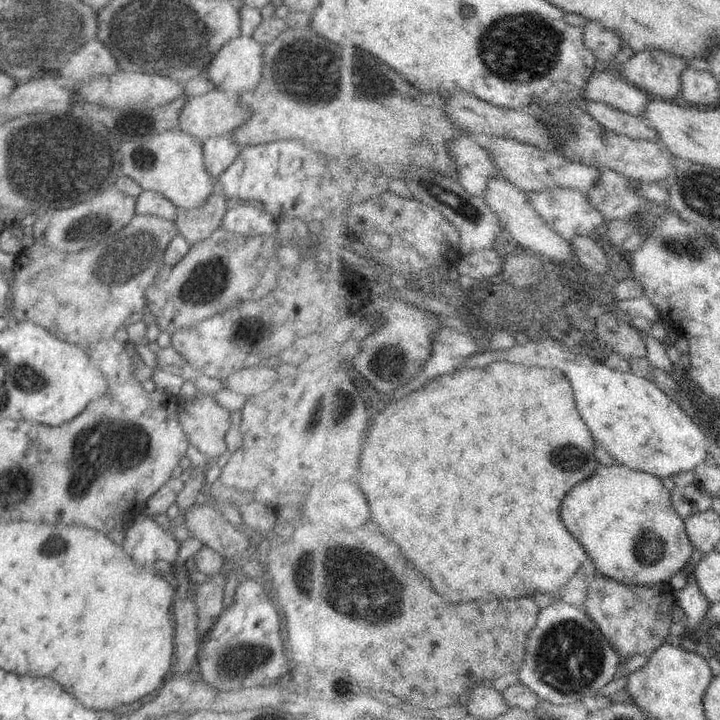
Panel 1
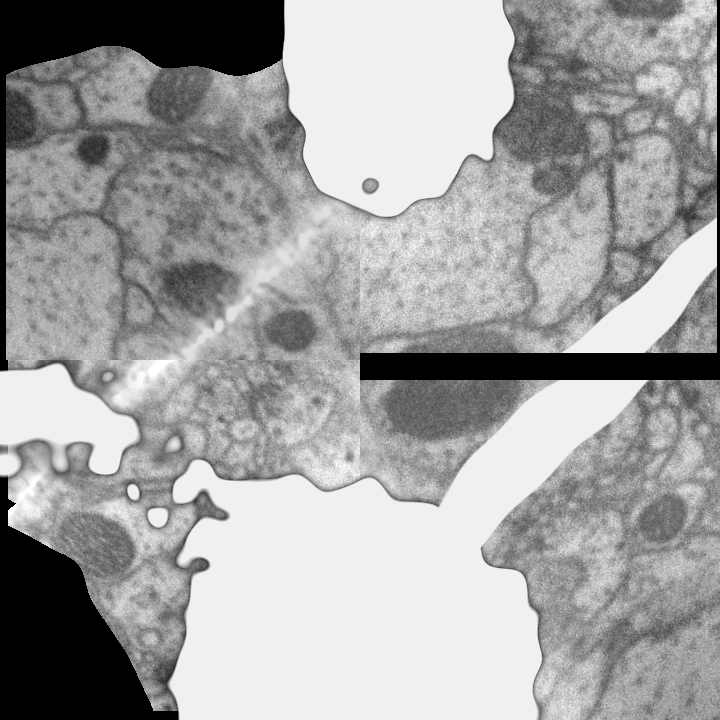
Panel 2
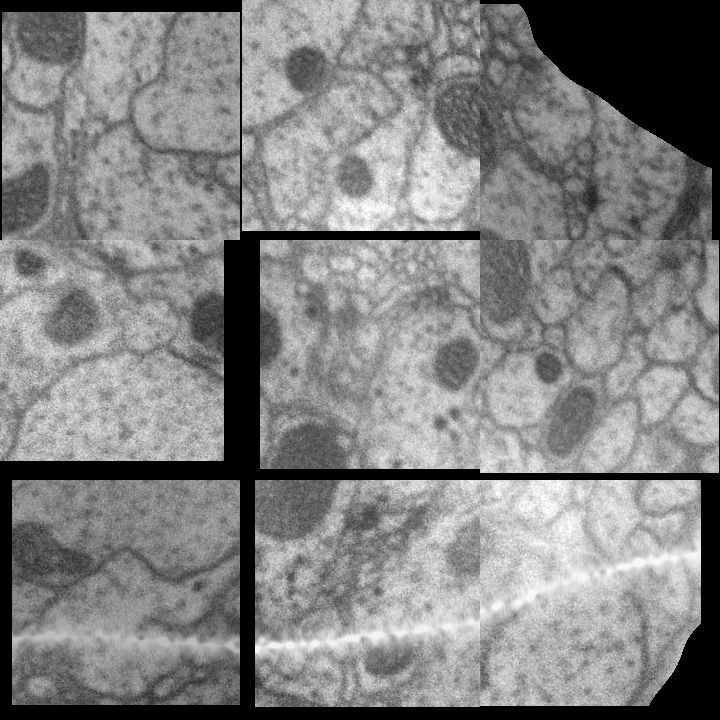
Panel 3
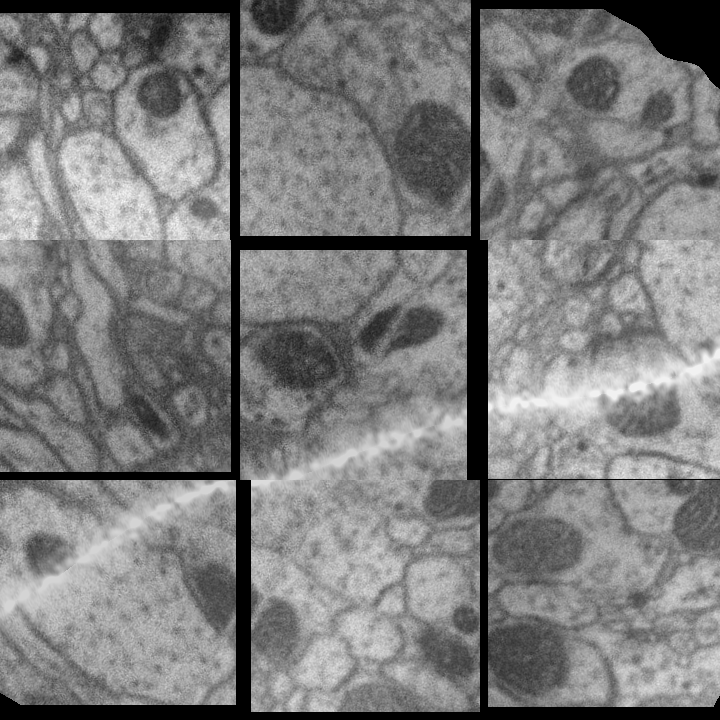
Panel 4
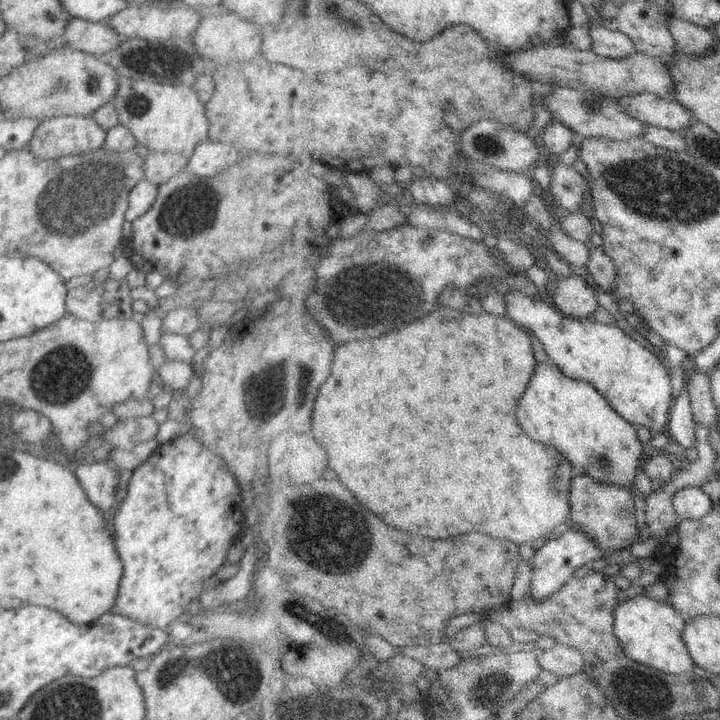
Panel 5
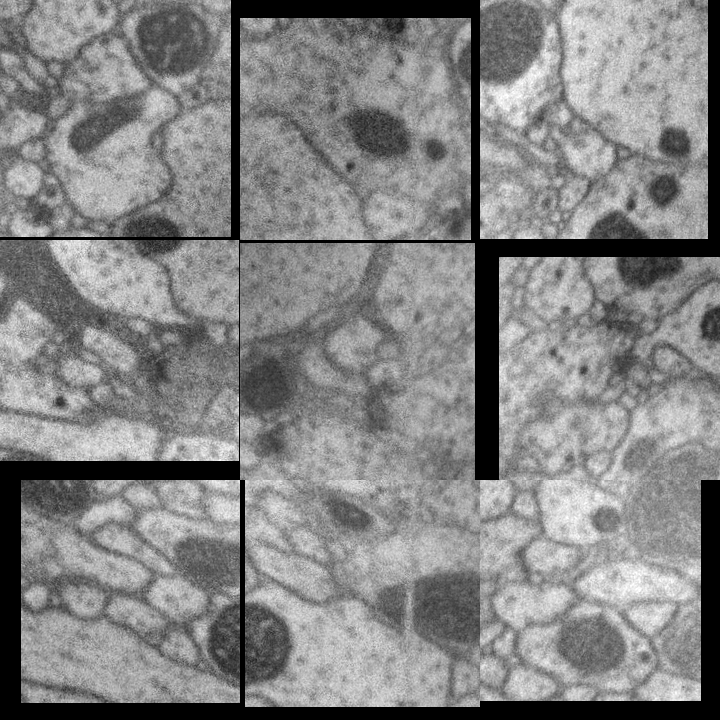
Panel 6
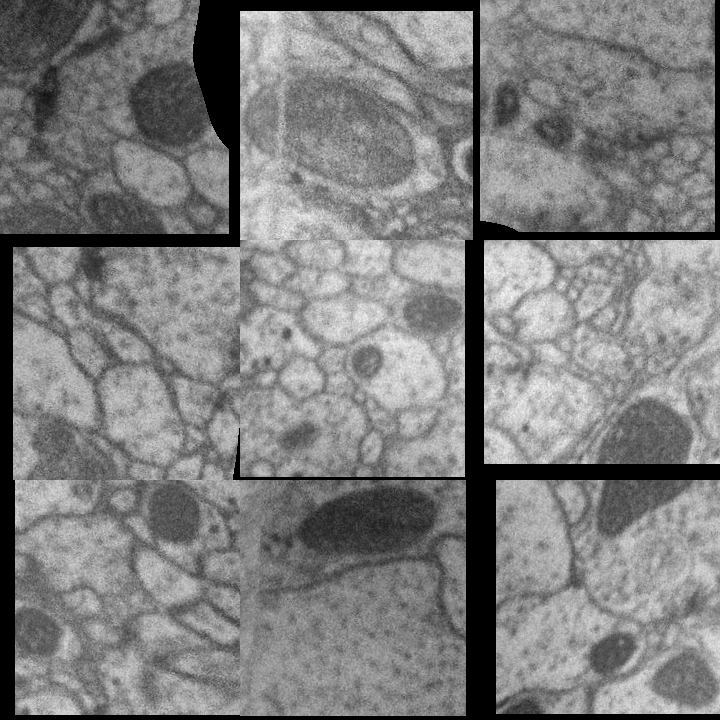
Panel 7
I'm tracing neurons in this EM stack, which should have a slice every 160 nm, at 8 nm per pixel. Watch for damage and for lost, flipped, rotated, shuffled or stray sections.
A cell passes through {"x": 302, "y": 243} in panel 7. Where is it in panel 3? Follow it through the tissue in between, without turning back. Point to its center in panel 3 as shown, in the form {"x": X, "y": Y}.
{"x": 674, "y": 339}

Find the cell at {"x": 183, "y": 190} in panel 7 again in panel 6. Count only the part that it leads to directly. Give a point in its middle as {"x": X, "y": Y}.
{"x": 63, "y": 13}

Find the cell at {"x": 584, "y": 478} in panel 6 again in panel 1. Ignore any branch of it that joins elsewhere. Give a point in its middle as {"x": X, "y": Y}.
{"x": 196, "y": 227}

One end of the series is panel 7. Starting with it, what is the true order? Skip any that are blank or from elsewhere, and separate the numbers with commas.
7, 2, 3, 5, 4, 1, 6

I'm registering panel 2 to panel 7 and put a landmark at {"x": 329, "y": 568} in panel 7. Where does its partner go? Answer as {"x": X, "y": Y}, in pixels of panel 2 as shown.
{"x": 422, "y": 347}

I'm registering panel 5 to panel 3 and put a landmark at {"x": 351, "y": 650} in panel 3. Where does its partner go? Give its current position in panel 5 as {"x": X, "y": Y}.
{"x": 517, "y": 181}

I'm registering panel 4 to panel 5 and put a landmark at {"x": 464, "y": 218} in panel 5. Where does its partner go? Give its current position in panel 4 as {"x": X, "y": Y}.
{"x": 174, "y": 372}

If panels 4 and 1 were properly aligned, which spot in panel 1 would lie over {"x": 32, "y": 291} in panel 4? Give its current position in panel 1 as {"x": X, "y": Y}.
{"x": 661, "y": 282}

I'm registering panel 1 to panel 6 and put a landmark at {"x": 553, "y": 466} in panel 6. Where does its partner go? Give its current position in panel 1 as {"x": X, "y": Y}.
{"x": 212, "y": 249}

